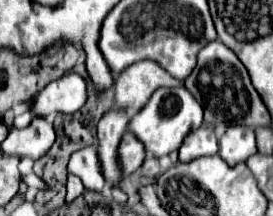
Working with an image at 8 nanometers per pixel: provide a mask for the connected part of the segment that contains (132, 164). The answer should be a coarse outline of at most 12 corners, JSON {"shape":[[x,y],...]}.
{"shape":[[126,131],[120,145],[124,175],[144,163],[144,143]]}

